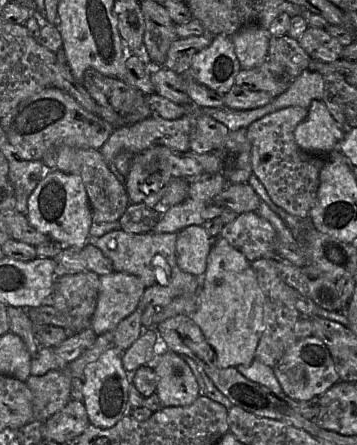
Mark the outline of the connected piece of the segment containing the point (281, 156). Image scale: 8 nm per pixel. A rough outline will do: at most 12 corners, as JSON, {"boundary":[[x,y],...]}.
{"boundary":[[285,107],[247,128],[253,174],[271,200],[308,218],[326,158],[304,151],[308,116]]}

